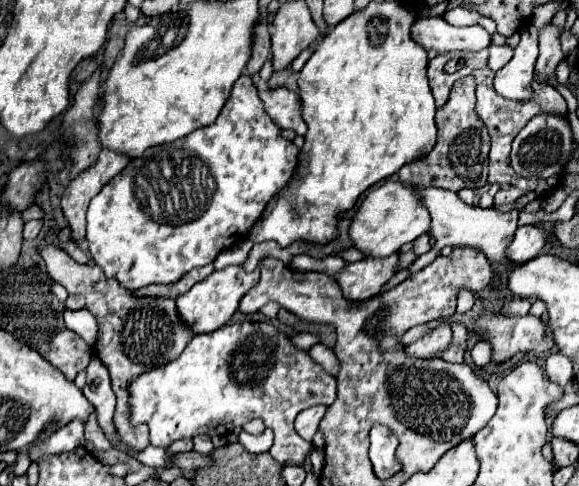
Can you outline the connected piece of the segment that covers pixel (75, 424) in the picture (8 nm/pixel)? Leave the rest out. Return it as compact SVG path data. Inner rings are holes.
M72 420L64 428L50 434L44 442L38 442L38 444L34 442L30 446L30 458L38 460L42 456L54 456L54 454L62 454L62 452L72 452L72 450L84 448L84 446L86 446L84 424L78 422L78 420Z

